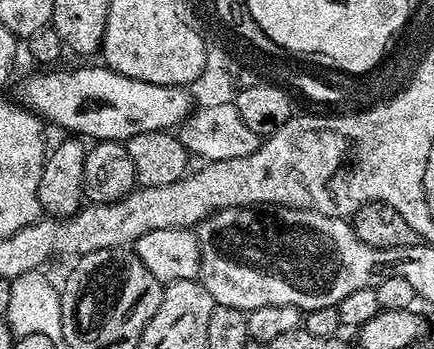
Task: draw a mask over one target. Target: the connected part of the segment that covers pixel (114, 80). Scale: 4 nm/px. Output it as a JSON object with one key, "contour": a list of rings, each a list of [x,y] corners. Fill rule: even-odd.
{"contour":[[[107,66],[100,68],[72,68],[69,72],[40,70],[37,76],[28,76],[20,88],[19,103],[33,111],[49,125],[57,124],[65,128],[65,133],[87,138],[92,142],[101,140],[119,140],[127,142],[134,134],[162,132],[175,129],[183,124],[184,119],[194,111],[192,96],[183,84],[178,86],[158,86],[154,82],[142,82],[138,78],[126,78],[120,72]]]}

